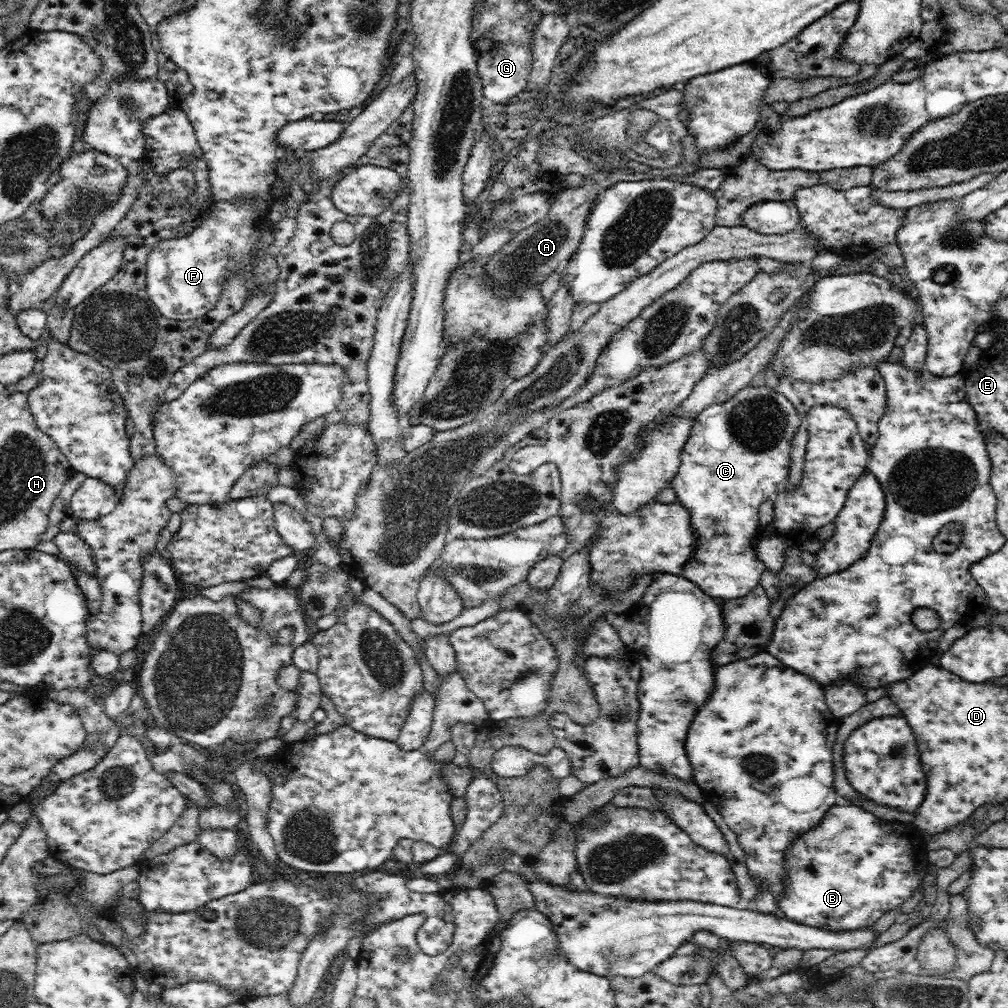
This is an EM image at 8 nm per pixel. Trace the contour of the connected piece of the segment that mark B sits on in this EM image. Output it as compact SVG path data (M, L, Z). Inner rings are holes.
M832 806L826 816L820 820L820 824L806 832L800 834L800 838L795 838L790 844L790 848L786 850L786 868L789 868L788 878L784 880L784 887L781 888L781 895L777 895L778 909L781 915L793 920L794 922L804 924L806 926L814 926L818 928L830 930L856 930L871 928L871 926L890 910L896 910L896 906L904 904L922 883L922 879L926 876L929 869L929 859L926 840L922 831L914 824L900 824L900 822L884 822L880 818L876 818L874 814L858 808L858 806Z

